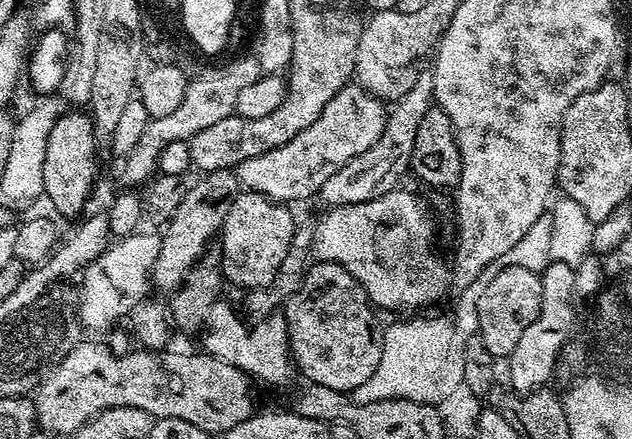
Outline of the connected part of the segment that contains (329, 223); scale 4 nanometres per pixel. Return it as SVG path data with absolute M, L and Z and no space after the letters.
M405 187L392 189L387 195L383 195L379 199L371 199L367 203L351 203L350 205L335 205L321 217L321 222L315 225L313 229L313 248L312 256L317 261L330 261L331 263L339 263L354 279L363 287L363 291L367 291L370 301L378 310L384 309L413 309L409 311L421 311L424 305L433 305L436 301L441 301L448 291L449 285L451 289L451 269L443 258L437 254L437 249L433 246L433 221L429 218L429 209L416 197L413 193L408 193Z

